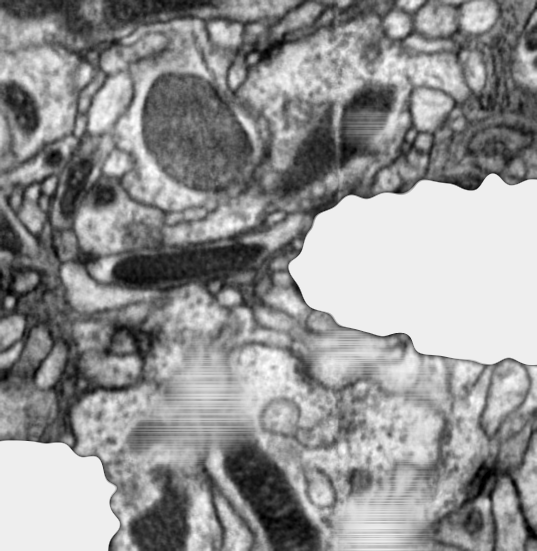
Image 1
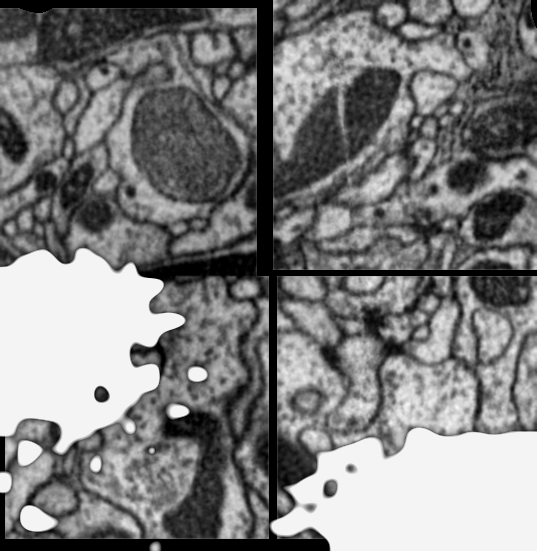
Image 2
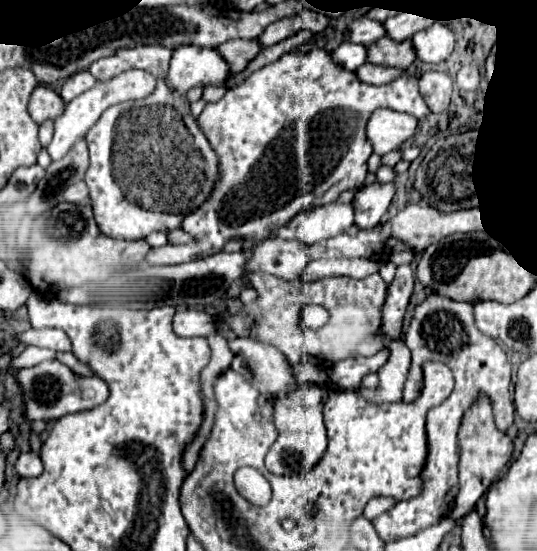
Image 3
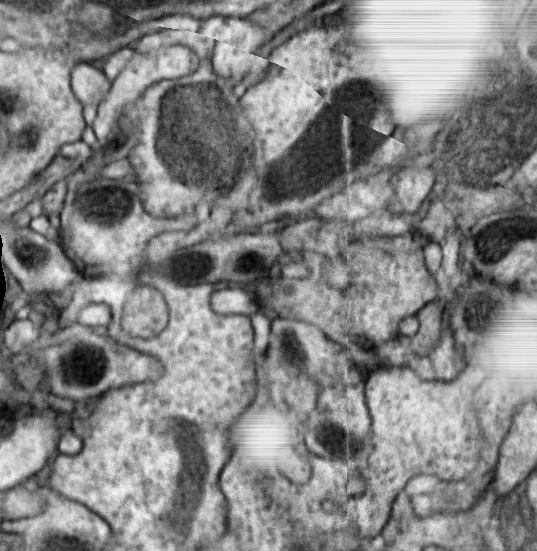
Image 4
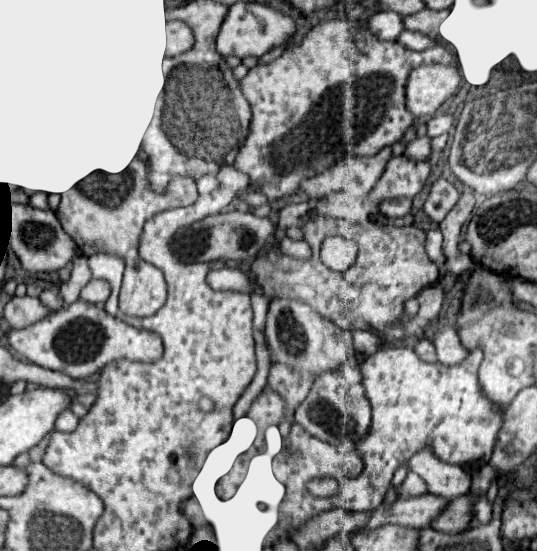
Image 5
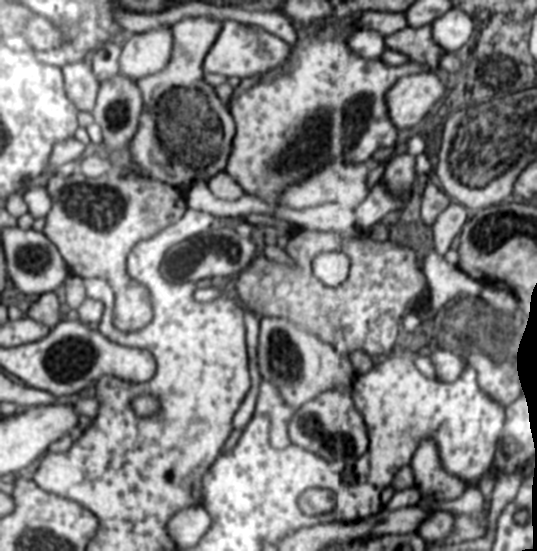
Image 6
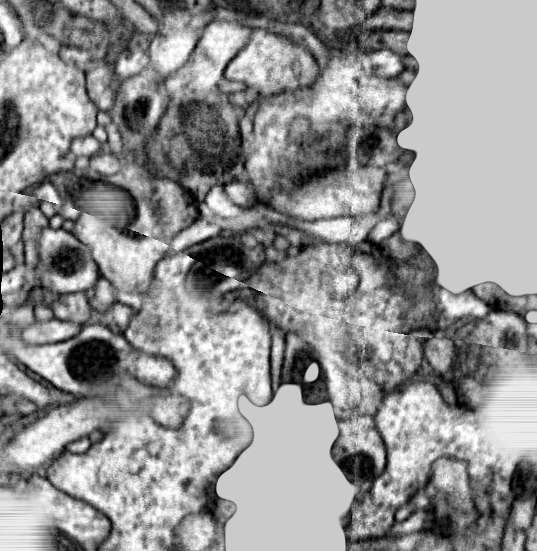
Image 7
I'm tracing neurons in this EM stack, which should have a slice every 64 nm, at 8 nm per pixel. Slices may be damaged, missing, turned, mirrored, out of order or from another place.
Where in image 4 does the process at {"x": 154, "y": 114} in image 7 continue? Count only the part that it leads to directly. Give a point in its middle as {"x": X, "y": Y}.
{"x": 123, "y": 138}

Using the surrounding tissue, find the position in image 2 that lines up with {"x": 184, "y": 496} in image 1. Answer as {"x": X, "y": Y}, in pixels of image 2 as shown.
{"x": 215, "y": 489}

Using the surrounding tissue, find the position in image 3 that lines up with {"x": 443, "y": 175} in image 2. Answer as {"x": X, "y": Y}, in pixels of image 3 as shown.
{"x": 400, "y": 216}

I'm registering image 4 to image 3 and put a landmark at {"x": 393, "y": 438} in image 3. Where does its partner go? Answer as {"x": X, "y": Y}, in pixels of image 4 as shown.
{"x": 434, "y": 418}

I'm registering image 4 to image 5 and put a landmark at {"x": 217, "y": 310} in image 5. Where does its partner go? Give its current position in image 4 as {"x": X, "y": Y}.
{"x": 218, "y": 331}

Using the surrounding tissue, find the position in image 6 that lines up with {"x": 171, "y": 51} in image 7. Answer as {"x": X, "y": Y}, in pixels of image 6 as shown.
{"x": 148, "y": 48}

